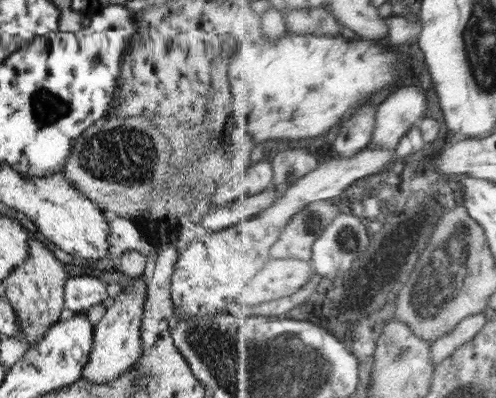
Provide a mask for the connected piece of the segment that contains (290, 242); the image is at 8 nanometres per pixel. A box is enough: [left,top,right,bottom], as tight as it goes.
[271,199,340,261]

